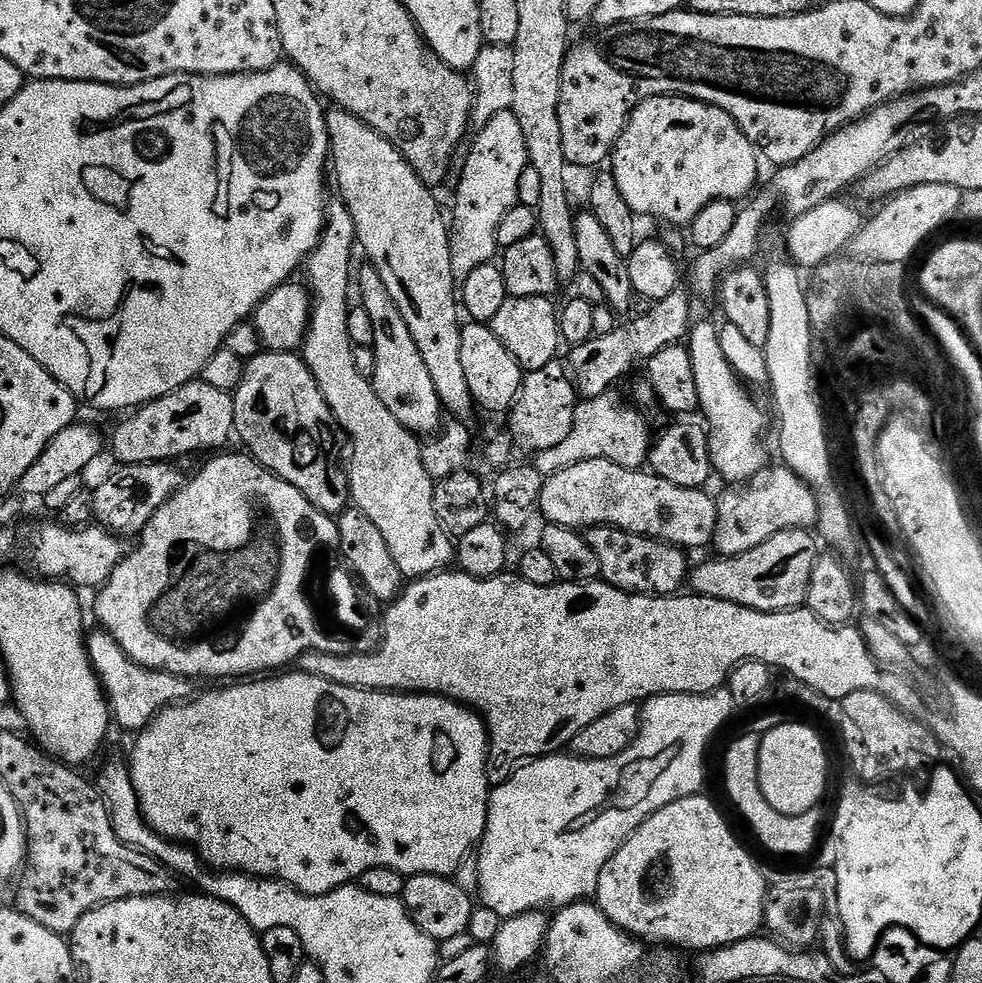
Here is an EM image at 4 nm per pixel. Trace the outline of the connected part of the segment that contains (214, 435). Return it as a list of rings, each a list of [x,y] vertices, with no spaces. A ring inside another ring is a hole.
[[[199,378],[174,390],[169,396],[135,409],[124,418],[112,440],[110,436],[110,452],[112,448],[121,465],[153,464],[159,460],[176,462],[179,456],[187,452],[204,452],[207,448],[223,449],[220,447],[228,439],[233,439],[236,426],[232,396],[222,390],[214,390],[214,386],[206,386]]]

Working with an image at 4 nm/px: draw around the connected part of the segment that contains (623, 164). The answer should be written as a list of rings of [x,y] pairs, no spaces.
[[[655,96],[640,103],[632,111],[626,130],[618,138],[616,149],[610,157],[610,171],[618,182],[618,190],[622,190],[622,198],[626,198],[626,206],[630,206],[630,210],[635,212],[637,217],[653,216],[654,219],[661,220],[664,224],[681,224],[681,226],[692,224],[694,218],[698,218],[698,213],[706,210],[706,206],[710,206],[710,202],[715,200],[743,201],[745,199],[743,196],[755,186],[756,179],[760,176],[760,164],[762,165],[762,160],[756,147],[752,145],[750,138],[746,138],[746,134],[742,134],[742,130],[736,125],[734,118],[726,114],[726,110],[713,104],[704,104],[701,100],[691,100],[688,96]]]

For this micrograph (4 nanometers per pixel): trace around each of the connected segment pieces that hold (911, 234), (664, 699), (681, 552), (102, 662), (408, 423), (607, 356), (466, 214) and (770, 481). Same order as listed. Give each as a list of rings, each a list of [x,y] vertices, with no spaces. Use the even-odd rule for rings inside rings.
[[[914,186],[905,192],[898,192],[883,205],[884,208],[872,221],[865,223],[856,235],[854,248],[861,257],[882,262],[904,264],[916,252],[916,247],[931,232],[936,232],[948,219],[960,211],[961,191],[954,186]]]
[[[717,690],[703,694],[675,692],[665,696],[652,696],[643,701],[642,704],[640,733],[637,734],[635,742],[622,754],[605,760],[582,760],[575,754],[549,754],[521,763],[504,783],[495,785],[488,794],[486,830],[478,845],[478,856],[480,852],[479,903],[483,907],[494,910],[494,914],[498,914],[501,921],[506,921],[518,914],[551,909],[551,904],[554,906],[553,909],[559,910],[568,904],[584,902],[595,897],[598,878],[602,874],[606,862],[610,862],[610,858],[614,858],[614,854],[624,845],[626,838],[630,838],[630,834],[634,834],[634,830],[638,830],[638,826],[642,826],[645,818],[653,816],[658,810],[662,810],[682,798],[697,795],[703,789],[700,787],[704,784],[704,751],[707,750],[712,735],[731,718],[732,712],[734,713],[734,705],[727,690]]]
[[[590,528],[583,538],[598,557],[600,575],[605,584],[613,584],[623,592],[638,592],[653,596],[676,594],[685,587],[690,572],[690,563],[685,549],[675,548],[672,544],[663,544],[660,540],[651,540],[648,536],[635,536],[623,532],[621,528]]]
[[[96,630],[96,633],[89,635],[86,640],[88,657],[92,660],[92,668],[99,678],[100,684],[104,687],[104,694],[108,698],[110,716],[124,728],[139,730],[148,727],[149,722],[159,712],[170,704],[178,704],[187,701],[193,695],[192,688],[187,679],[183,676],[175,676],[169,672],[155,672],[149,668],[143,668],[135,664],[114,642],[109,632]]]
[[[371,266],[359,269],[358,284],[360,280],[359,307],[370,314],[374,325],[374,342],[371,350],[376,361],[374,374],[371,376],[372,385],[386,405],[386,410],[402,422],[406,430],[416,433],[417,437],[428,438],[439,433],[442,428],[442,409],[438,390],[434,390],[434,382],[426,371],[426,362],[422,362],[422,354],[418,354],[418,346],[410,335],[410,326],[406,326],[406,318],[402,318],[402,310],[390,298],[390,290],[386,290],[386,282],[378,274],[378,270]]]
[[[677,290],[669,297],[655,301],[652,312],[645,316],[637,316],[629,319],[629,324],[618,326],[610,334],[602,334],[591,340],[575,345],[566,359],[570,375],[576,385],[577,393],[583,399],[598,398],[609,395],[612,387],[619,382],[623,376],[632,372],[635,364],[643,365],[654,358],[663,348],[679,345],[687,337],[693,323],[692,300],[684,293]]]
[[[511,110],[496,114],[471,141],[471,154],[467,158],[456,192],[455,219],[449,233],[451,269],[457,283],[463,283],[471,271],[495,259],[494,254],[497,255],[498,252],[498,225],[518,202],[518,181],[527,165],[528,155],[522,126]]]
[[[765,467],[759,476],[728,486],[721,496],[715,497],[716,525],[711,547],[716,548],[717,557],[746,554],[746,550],[762,546],[762,542],[766,542],[766,538],[774,538],[774,534],[791,528],[808,530],[819,521],[820,501],[817,493],[788,467],[779,467]]]

